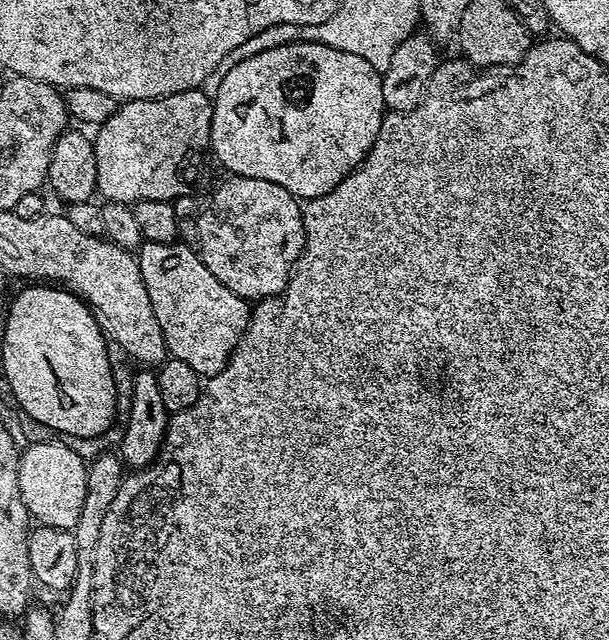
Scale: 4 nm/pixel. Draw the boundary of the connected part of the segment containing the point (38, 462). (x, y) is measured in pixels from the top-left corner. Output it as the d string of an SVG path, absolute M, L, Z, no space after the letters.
M40 441L20 454L18 483L21 497L33 522L46 527L58 527L72 531L82 513L87 495L88 465L68 445L56 441Z

